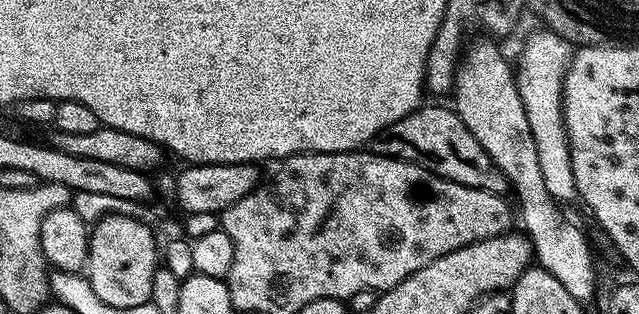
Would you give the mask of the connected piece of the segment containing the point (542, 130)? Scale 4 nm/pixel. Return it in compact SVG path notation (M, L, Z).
M539 30L524 44L520 52L520 65L515 65L516 85L522 98L522 106L526 110L526 122L530 122L530 134L534 134L534 146L538 150L538 163L542 165L542 178L546 182L546 190L558 202L577 199L574 166L570 166L570 146L564 125L564 79L568 64L572 61L573 45L568 44L558 34L547 30Z

